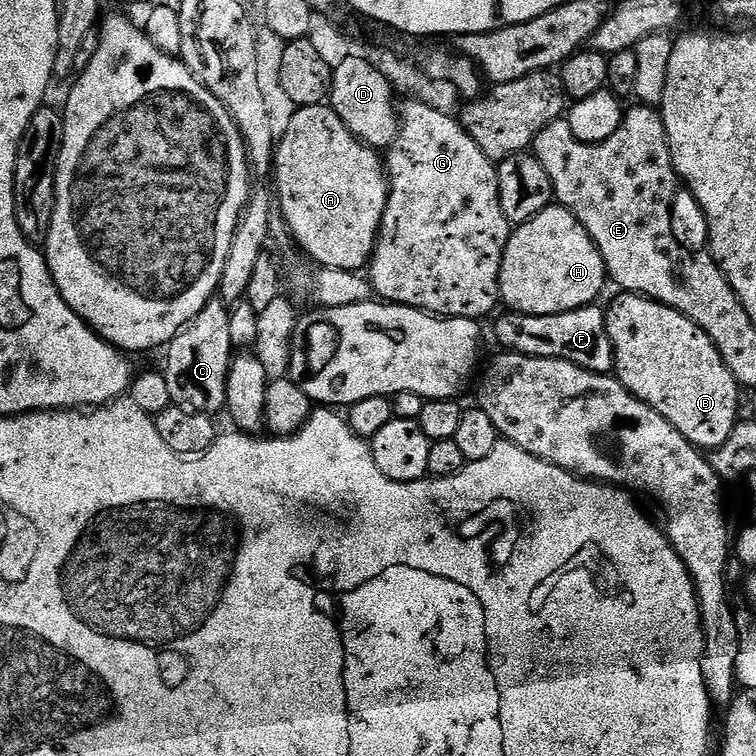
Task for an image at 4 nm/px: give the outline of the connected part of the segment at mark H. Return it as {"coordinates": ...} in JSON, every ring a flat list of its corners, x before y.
{"coordinates":[[549,206,509,235,500,259,499,299,525,316,573,312,593,303,606,285,600,252,569,208]]}

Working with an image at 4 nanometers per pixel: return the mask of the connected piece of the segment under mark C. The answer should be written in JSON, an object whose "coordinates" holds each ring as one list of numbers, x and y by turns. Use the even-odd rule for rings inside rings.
{"coordinates":[[219,298,209,300,200,313,167,345,168,365,162,368,173,405,205,414,223,413,228,366,234,358,230,338,230,308]]}

